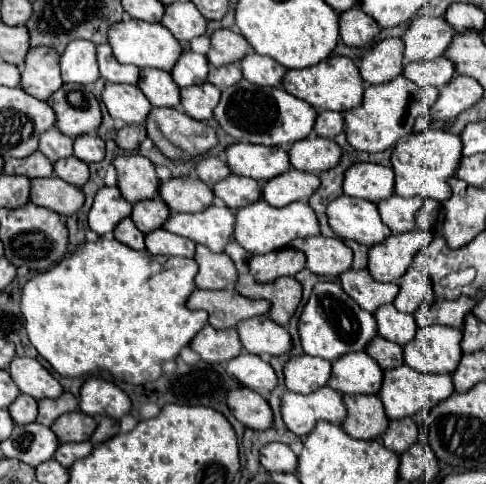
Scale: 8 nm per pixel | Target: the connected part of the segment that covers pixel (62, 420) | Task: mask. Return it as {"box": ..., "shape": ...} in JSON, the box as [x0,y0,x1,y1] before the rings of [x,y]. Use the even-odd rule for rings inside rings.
{"box":[52,412,98,442],"shape":[[[70,412],[66,416],[60,416],[52,424],[52,430],[60,442],[84,442],[90,440],[96,426],[98,426],[96,418],[84,412]]]}

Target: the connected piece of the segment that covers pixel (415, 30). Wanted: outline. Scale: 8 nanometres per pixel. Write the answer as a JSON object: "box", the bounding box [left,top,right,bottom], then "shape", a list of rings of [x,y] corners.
{"box":[402,16,454,62],"shape":[[[418,16],[402,36],[404,58],[408,62],[436,60],[446,54],[454,38],[454,28],[444,18]]]}

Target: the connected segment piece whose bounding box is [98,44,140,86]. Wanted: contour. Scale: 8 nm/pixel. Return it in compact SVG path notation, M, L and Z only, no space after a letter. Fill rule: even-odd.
M102 44L98 46L98 64L100 64L100 74L102 78L106 78L108 82L116 82L116 84L132 84L136 86L140 80L140 68L138 66L126 66L120 64L114 54L110 44Z

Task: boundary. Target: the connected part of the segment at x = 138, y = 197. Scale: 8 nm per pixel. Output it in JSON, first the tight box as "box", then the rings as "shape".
{"box":[112,156,160,204],"shape":[[[116,156],[112,164],[118,170],[118,188],[130,204],[158,196],[160,180],[154,164],[146,156]]]}

